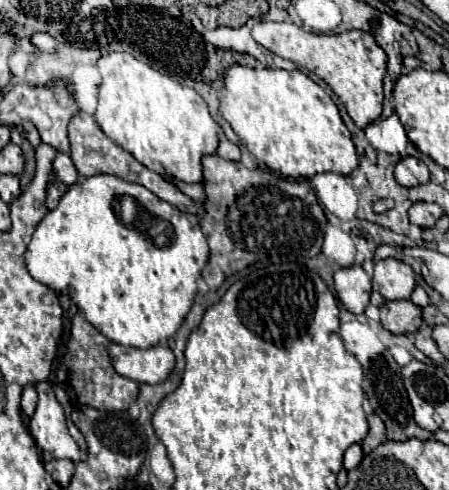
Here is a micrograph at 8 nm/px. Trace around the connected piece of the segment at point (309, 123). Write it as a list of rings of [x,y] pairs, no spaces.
[[[232,65],[224,73],[224,95],[220,99],[220,113],[232,125],[234,133],[240,137],[242,145],[272,171],[282,173],[284,177],[312,177],[316,173],[340,173],[348,177],[358,167],[358,153],[350,131],[346,129],[336,103],[330,95],[316,85],[302,71],[284,71],[284,69],[252,69],[244,65]]]

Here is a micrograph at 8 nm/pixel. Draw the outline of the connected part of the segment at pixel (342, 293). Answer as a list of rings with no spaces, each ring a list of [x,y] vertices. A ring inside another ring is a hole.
[[[354,265],[354,267],[338,269],[334,273],[334,287],[336,287],[338,299],[350,313],[360,315],[370,305],[372,281],[362,267]]]

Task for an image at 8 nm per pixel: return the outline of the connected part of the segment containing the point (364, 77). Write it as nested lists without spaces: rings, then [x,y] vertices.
[[[260,21],[252,29],[256,43],[274,55],[288,59],[328,83],[336,97],[344,103],[354,125],[366,129],[382,113],[382,79],[386,75],[386,53],[376,45],[374,37],[364,31],[344,31],[340,35],[308,33],[294,23]]]

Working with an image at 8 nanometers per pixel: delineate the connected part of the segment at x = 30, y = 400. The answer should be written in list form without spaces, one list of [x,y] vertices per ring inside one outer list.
[[[26,385],[22,389],[22,401],[20,401],[20,405],[22,405],[22,411],[28,417],[34,415],[34,409],[36,409],[36,389],[34,389],[34,385]]]

